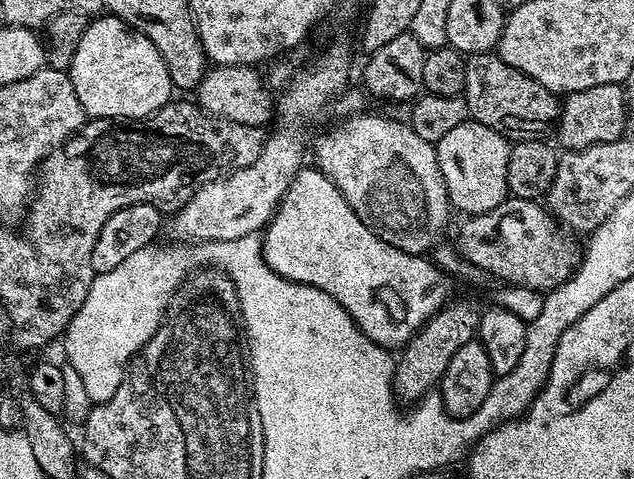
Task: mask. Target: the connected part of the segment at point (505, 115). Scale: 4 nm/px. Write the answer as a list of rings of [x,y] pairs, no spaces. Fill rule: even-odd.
[[[481,52],[466,59],[463,97],[469,107],[469,116],[488,128],[510,128],[513,132],[521,132],[517,134],[533,134],[536,128],[552,125],[558,119],[558,97],[539,82],[527,78],[527,74],[507,66],[507,62],[493,52]]]

